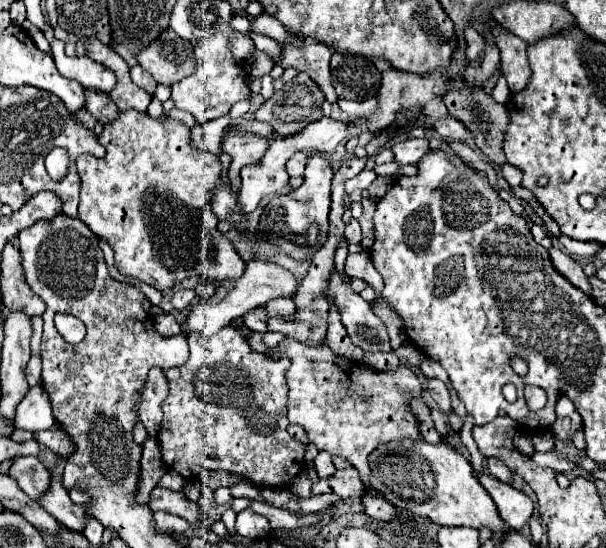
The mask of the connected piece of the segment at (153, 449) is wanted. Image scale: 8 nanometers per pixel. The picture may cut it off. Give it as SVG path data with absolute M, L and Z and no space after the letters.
M149 437L143 443L143 453L141 453L141 471L139 471L139 485L137 485L137 503L147 505L149 503L149 493L161 479L161 475L167 471L167 465L163 463L159 455L159 445L153 437Z

